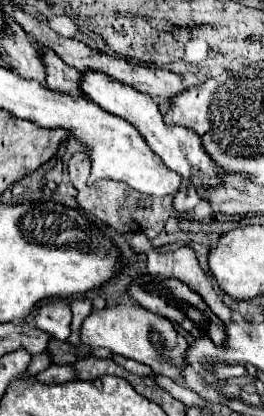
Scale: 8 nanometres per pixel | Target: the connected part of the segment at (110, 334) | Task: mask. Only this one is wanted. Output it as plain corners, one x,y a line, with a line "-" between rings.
106,306
102,310
92,310
90,316
80,326
80,342
86,346
104,346
114,354
148,364
156,374
168,376
172,380
180,378
184,354
188,350
188,340
180,336
172,322
160,314
154,314
142,306

